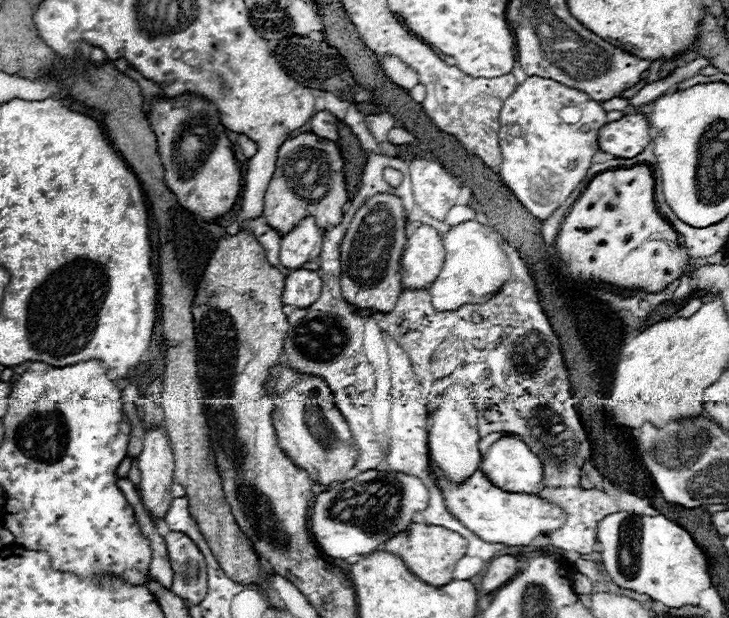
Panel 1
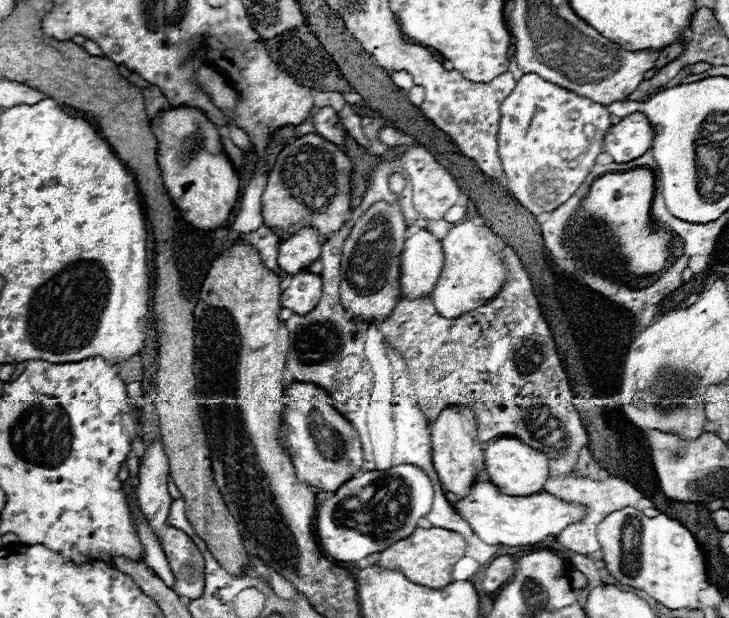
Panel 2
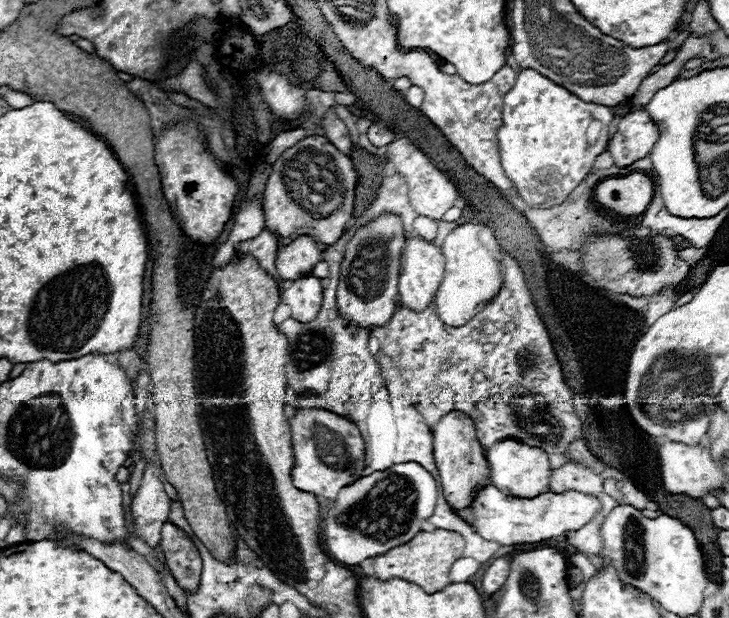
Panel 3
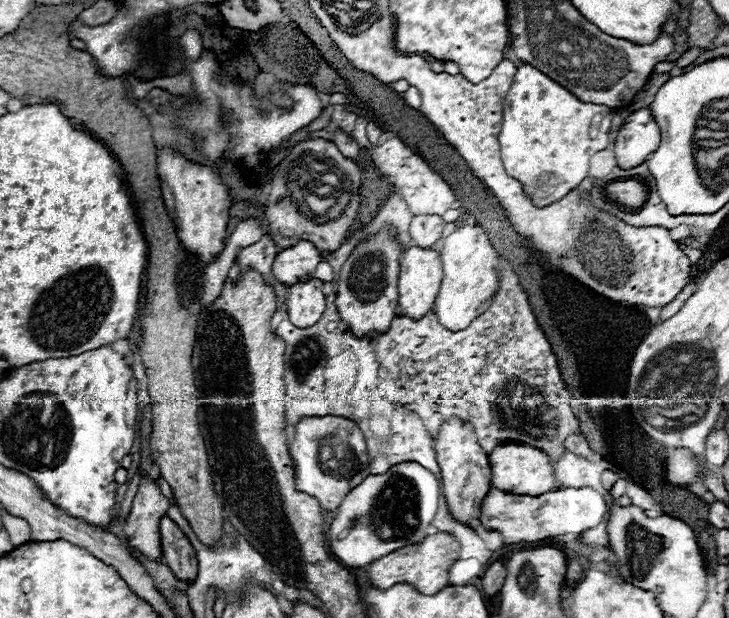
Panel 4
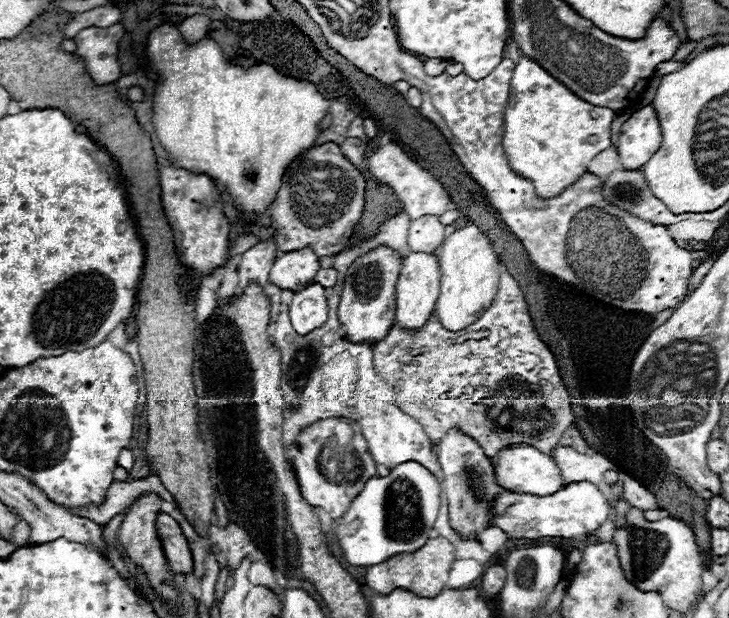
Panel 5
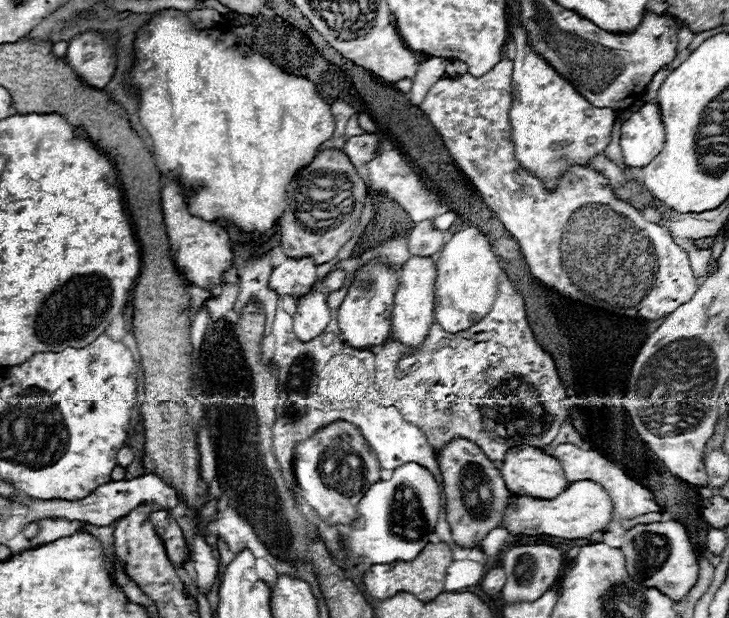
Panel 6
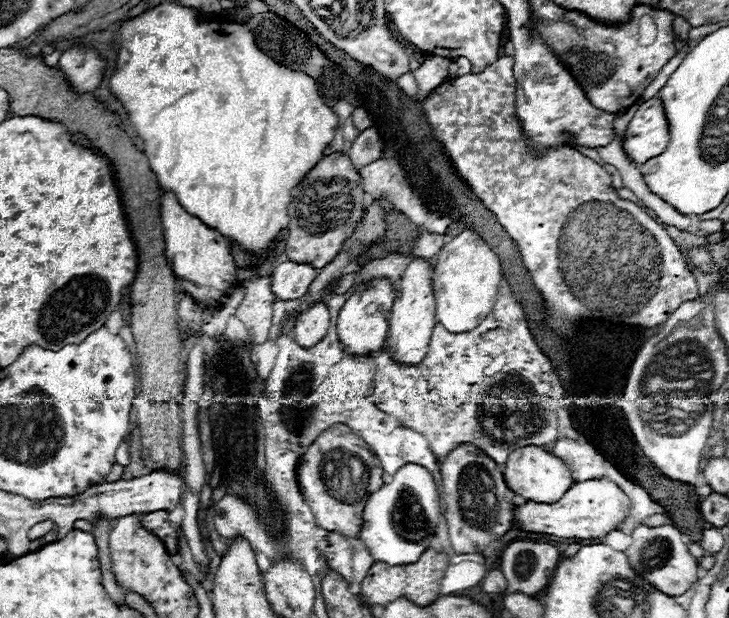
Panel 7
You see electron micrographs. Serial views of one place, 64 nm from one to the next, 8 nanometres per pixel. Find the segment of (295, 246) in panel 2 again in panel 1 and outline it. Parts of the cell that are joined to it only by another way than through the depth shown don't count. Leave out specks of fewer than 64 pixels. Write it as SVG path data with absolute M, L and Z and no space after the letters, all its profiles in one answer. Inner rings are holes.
M314 218L302 220L290 234L282 236L280 242L280 264L288 270L298 270L306 262L314 262L322 250L324 232L316 226Z

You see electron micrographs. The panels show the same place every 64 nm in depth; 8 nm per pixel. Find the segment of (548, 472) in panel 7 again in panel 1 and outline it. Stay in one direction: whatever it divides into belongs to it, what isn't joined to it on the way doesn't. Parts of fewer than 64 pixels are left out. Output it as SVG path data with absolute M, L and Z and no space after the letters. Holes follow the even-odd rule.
M490 434L486 438L482 438L478 442L480 452L482 452L482 464L480 470L488 476L488 480L506 490L506 492L518 492L518 494L532 494L536 492L536 488L542 484L542 476L544 476L544 468L542 468L542 460L532 454L532 450L514 434Z

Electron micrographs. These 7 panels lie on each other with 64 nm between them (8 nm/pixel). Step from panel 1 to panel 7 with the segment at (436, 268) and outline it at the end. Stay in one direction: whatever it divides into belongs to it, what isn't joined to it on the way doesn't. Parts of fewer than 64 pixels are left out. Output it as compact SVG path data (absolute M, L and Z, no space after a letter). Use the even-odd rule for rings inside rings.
M414 258L406 266L406 272L400 280L400 286L398 286L398 292L394 298L394 306L392 306L390 318L388 318L388 336L386 336L384 348L386 348L386 352L390 352L390 356L396 362L406 364L406 366L416 366L424 360L424 356L428 352L432 328L436 326L434 310L436 310L436 302L434 302L434 294L432 294L432 266L422 258Z

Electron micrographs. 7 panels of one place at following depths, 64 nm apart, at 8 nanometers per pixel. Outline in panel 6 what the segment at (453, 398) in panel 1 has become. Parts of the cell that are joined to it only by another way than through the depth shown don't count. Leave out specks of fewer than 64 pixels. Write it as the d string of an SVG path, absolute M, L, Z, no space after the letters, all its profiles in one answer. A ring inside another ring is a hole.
M452 440L440 452L438 462L444 478L442 488L452 540L460 548L478 546L488 532L492 532L494 528L502 528L510 490L506 488L500 470L494 466L494 462L486 458L486 454L470 440Z

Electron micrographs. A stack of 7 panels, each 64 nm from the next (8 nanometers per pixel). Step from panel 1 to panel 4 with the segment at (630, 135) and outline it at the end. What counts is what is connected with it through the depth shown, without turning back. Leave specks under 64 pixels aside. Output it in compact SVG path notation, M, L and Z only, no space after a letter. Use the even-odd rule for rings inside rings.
M640 108L634 114L630 114L614 142L618 166L628 170L636 168L642 162L648 160L648 156L660 146L660 128L650 112L650 108Z

